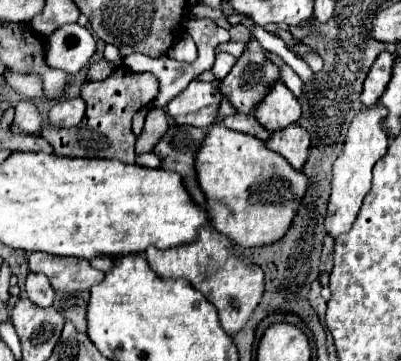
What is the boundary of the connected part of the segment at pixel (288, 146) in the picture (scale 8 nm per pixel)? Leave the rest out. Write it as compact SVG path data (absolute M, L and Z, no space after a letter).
M292 124L286 130L272 132L270 140L266 140L264 144L270 150L284 156L290 162L290 166L294 166L296 170L302 170L304 158L308 156L310 138L308 138L308 132L304 128L300 128L298 124Z

